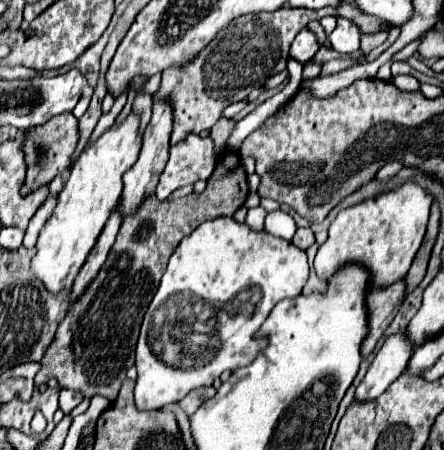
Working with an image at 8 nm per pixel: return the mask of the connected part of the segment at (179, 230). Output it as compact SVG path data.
M221 117L211 129L219 161L203 193L165 201L149 195L133 215L123 219L117 241L97 279L89 283L89 291L85 291L85 295L81 295L67 311L57 327L55 341L41 359L41 371L49 373L49 379L57 379L59 387L77 389L85 397L105 395L109 401L117 399L125 373L135 363L135 345L143 315L159 287L171 253L181 239L191 235L203 221L231 217L247 199L247 173L241 167L239 155L225 151L225 141L231 135L233 125L231 119Z

